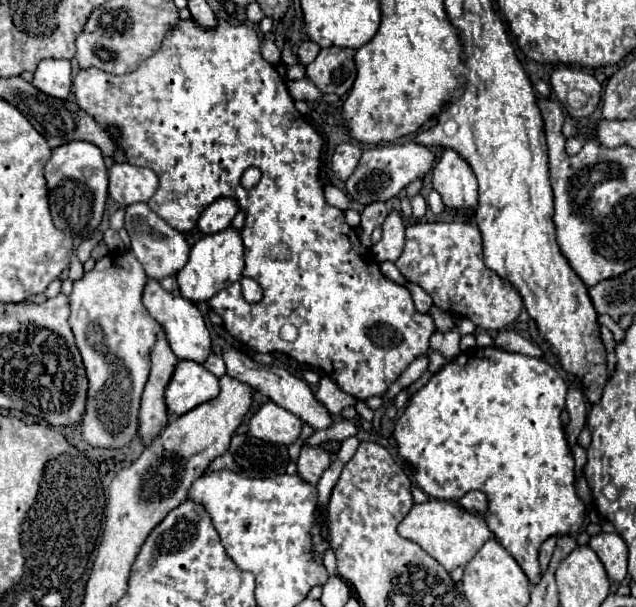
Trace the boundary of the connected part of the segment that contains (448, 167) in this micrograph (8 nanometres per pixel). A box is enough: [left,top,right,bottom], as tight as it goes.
[431,148,477,208]

